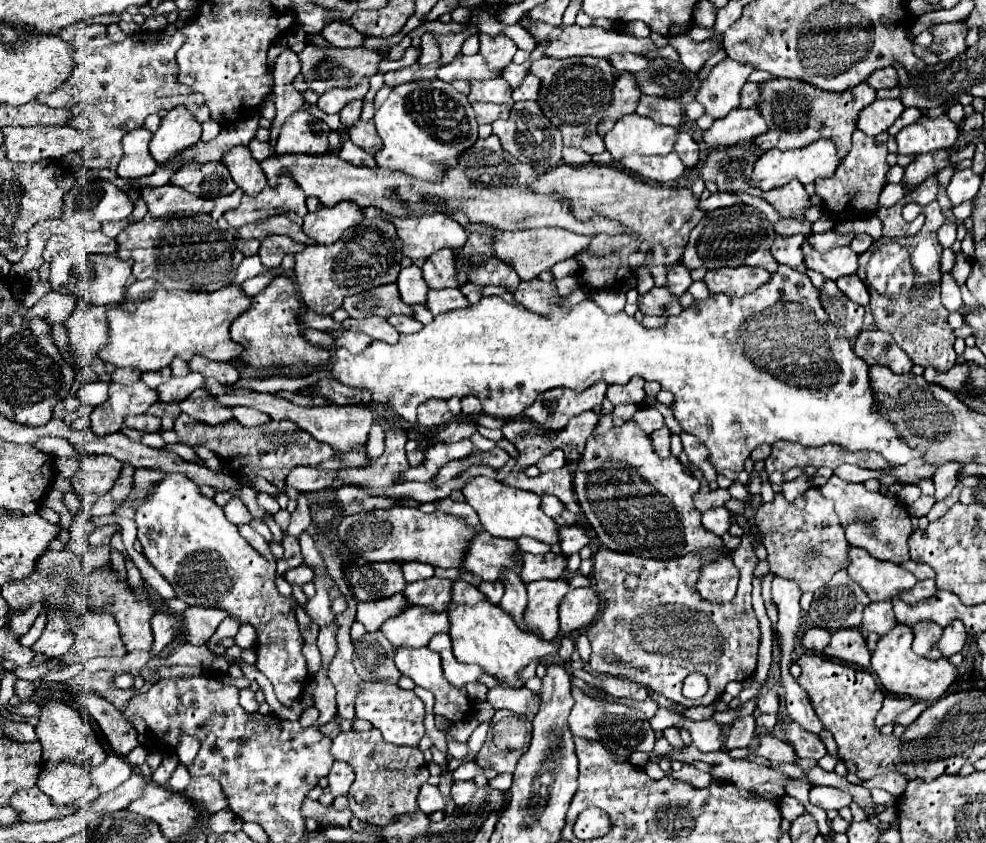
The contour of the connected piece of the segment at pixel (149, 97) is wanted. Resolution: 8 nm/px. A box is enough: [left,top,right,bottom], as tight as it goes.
[37,22,209,170]

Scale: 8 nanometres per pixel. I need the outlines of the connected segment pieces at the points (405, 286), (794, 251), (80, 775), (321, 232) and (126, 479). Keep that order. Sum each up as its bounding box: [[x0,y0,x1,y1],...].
[[397,266,429,304],[771,234,805,268],[37,764,91,804],[287,202,365,244],[110,462,135,500]]

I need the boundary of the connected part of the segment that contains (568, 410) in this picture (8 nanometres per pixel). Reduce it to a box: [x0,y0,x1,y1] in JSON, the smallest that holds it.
[525,382,607,430]

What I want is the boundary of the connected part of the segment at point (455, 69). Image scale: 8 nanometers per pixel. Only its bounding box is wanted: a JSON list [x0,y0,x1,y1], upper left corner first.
[437,54,499,82]

